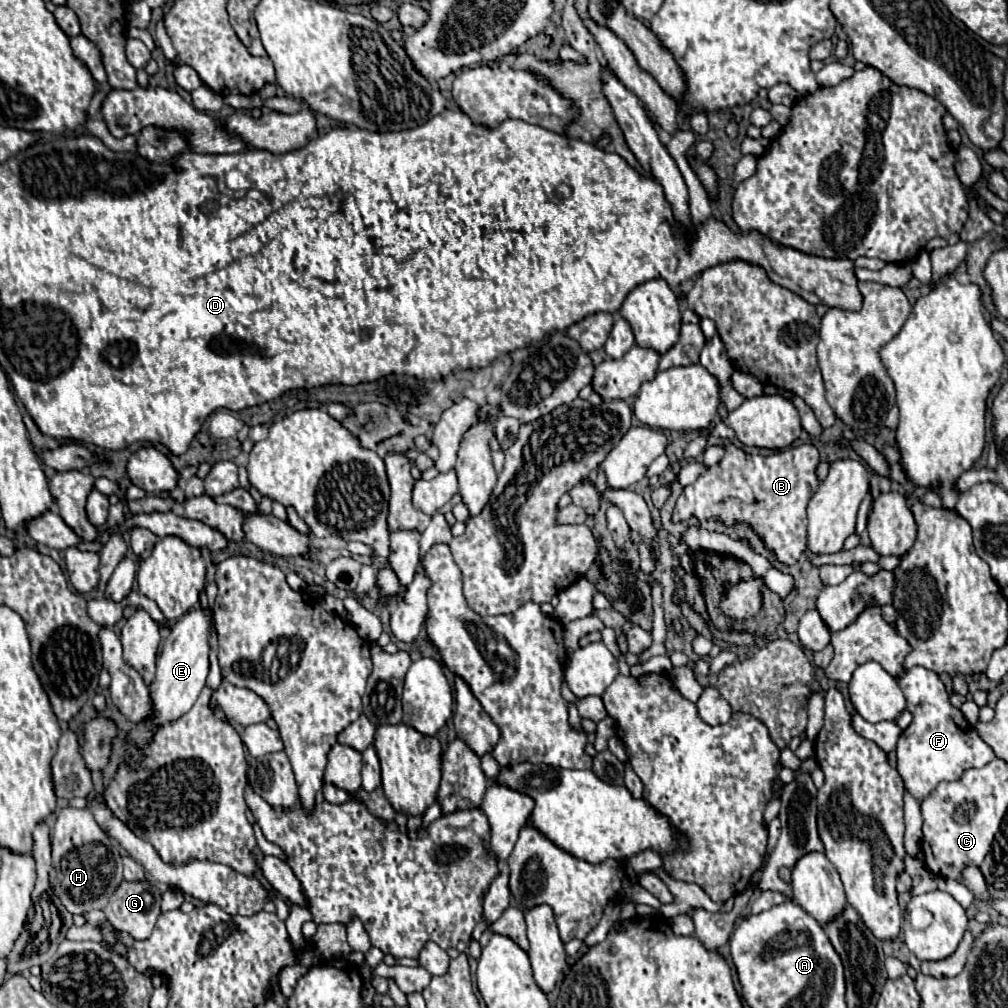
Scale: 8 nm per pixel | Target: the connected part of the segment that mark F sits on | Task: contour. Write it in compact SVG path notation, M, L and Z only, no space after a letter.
M915 666L903 678L899 686L907 698L907 706L913 712L913 722L903 730L897 742L897 770L905 782L905 788L919 800L923 800L943 780L957 780L969 768L983 768L995 754L987 746L973 726L963 718L961 710L949 704L949 694L933 670Z

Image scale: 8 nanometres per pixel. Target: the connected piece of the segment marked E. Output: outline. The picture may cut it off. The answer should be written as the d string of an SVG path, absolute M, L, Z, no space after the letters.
M195 608L183 614L183 618L179 618L175 626L171 628L171 634L163 642L161 656L157 658L157 676L155 676L155 682L151 684L151 700L153 700L155 716L145 720L131 732L135 748L141 748L151 738L155 728L163 726L169 720L179 718L195 704L199 692L205 686L207 674L209 674L209 650L211 650L209 630L211 626L213 626L211 608Z

